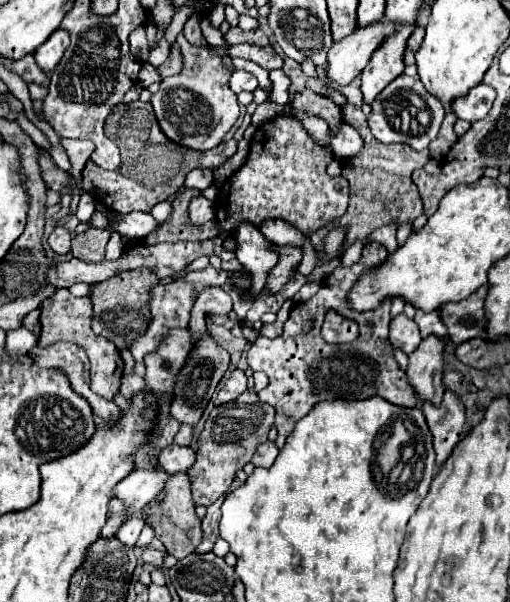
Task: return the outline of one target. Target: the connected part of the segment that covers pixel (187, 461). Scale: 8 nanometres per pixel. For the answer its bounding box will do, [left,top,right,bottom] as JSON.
[158,444,196,472]

